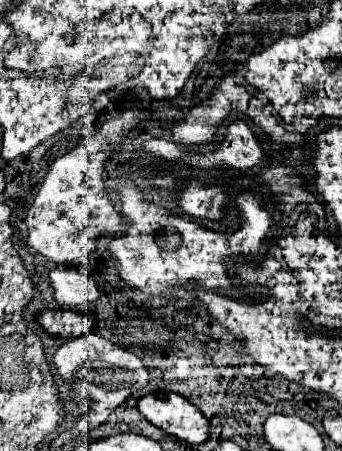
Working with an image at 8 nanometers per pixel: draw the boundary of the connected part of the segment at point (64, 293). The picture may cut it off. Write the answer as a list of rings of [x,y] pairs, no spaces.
[[[54,269],[50,271],[50,283],[54,287],[54,299],[70,309],[94,303],[100,297],[94,276],[82,270]]]

